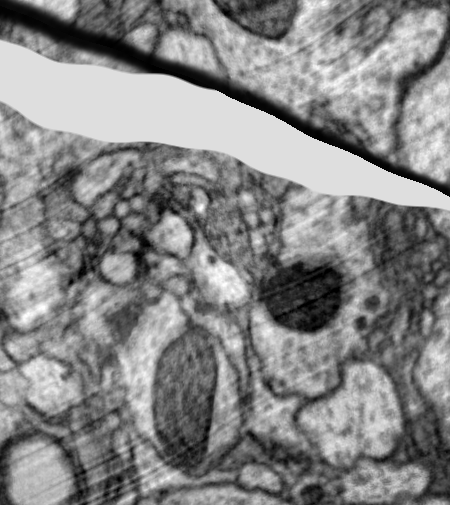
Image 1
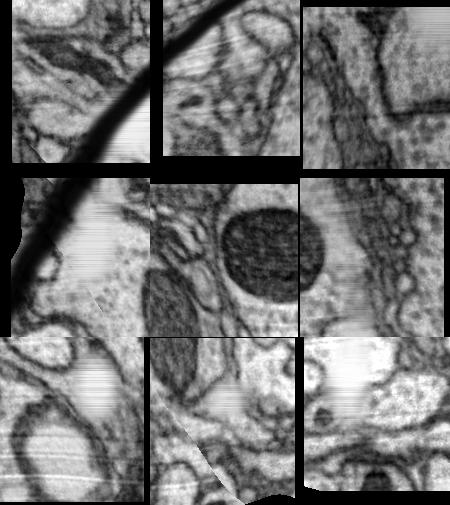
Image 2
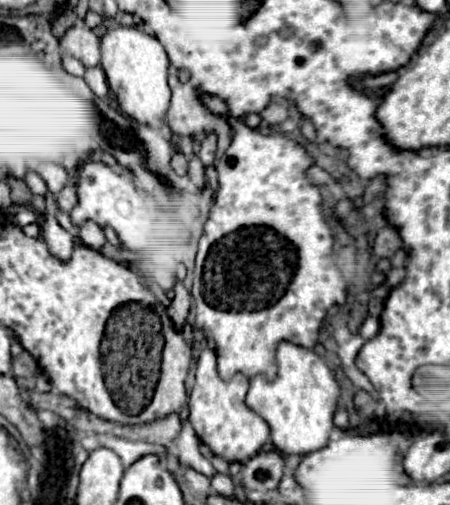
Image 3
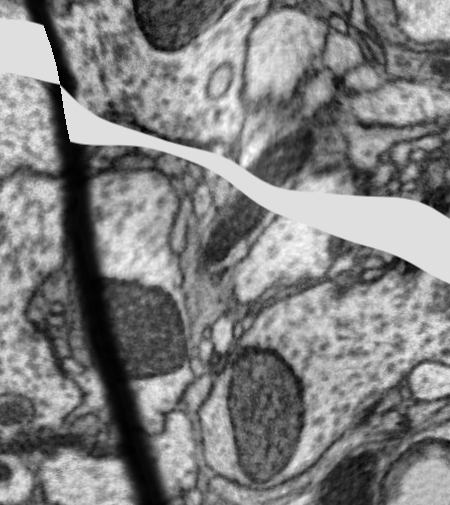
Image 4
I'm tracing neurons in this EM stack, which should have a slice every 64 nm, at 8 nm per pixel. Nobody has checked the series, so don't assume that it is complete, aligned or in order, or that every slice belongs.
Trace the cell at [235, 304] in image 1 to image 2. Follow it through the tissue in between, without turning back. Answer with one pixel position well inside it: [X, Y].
[184, 234]

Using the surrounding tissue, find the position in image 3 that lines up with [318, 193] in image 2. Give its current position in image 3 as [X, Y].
[295, 219]

